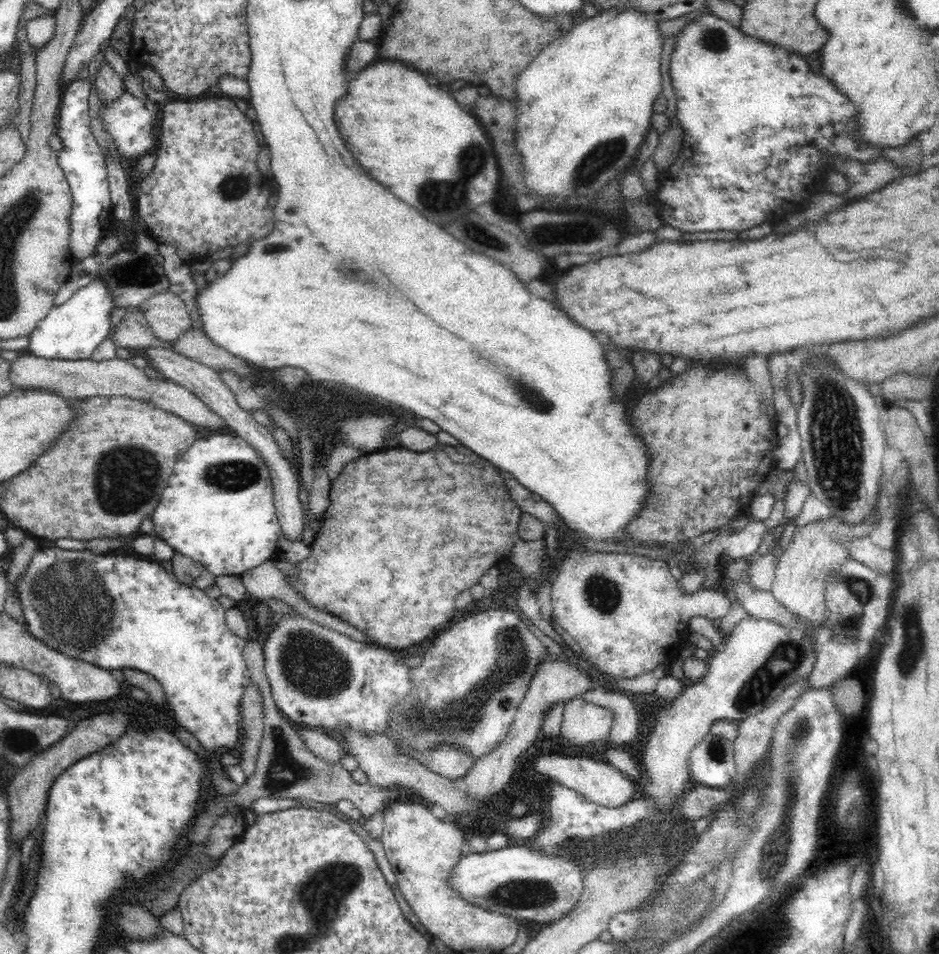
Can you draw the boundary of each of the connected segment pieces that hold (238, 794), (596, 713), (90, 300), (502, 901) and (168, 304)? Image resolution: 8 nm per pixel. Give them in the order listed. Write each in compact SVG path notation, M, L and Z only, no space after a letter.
M247 640L242 654L252 684L258 686L258 691L262 693L264 730L254 774L250 779L247 779L243 786L236 787L234 796L222 796L222 799L226 799L226 807L240 807L245 812L252 807L258 798L295 798L304 802L307 800L328 803L328 805L347 799L358 808L361 815L360 821L364 821L382 809L386 802L394 801L394 798L398 797L396 785L382 789L372 787L368 783L358 785L352 780L352 774L344 769L340 763L330 764L310 753L310 749L306 749L306 745L303 744L302 737L298 737L294 726L276 708L271 695L270 683L265 673L262 644L258 640Z
M578 696L564 706L560 735L564 740L582 745L605 740L609 732L618 726L608 709L590 704Z
M94 279L78 289L65 304L55 307L38 322L30 334L32 355L47 360L89 360L96 347L110 337L110 316L114 311L113 297L102 279Z
M525 843L514 845L514 848L488 850L484 854L465 853L462 858L458 858L454 868L450 870L450 880L448 881L450 881L450 889L454 889L454 892L458 893L462 899L483 910L504 914L517 921L528 920L546 925L565 918L565 915L578 904L585 875L584 866L581 866L576 860L564 855L550 857L550 855L530 848Z
M171 290L147 300L142 308L153 334L163 342L174 343L193 326L190 309Z

